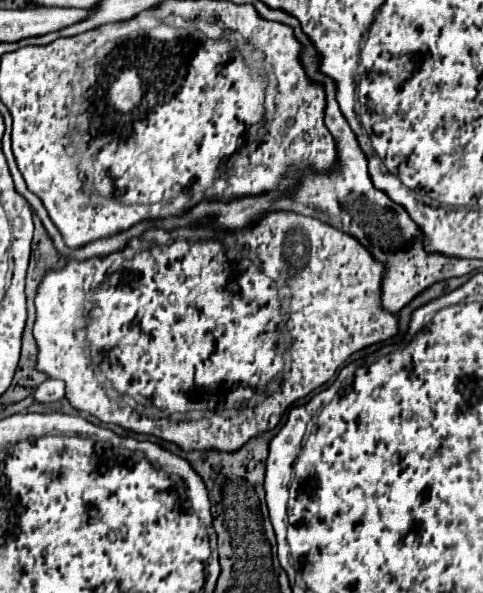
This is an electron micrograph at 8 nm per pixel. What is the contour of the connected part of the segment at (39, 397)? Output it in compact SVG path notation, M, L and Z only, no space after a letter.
M47 379L47 381L43 381L43 383L37 387L33 399L35 399L37 403L53 403L53 401L63 399L63 395L65 395L65 385L63 385L61 381Z

